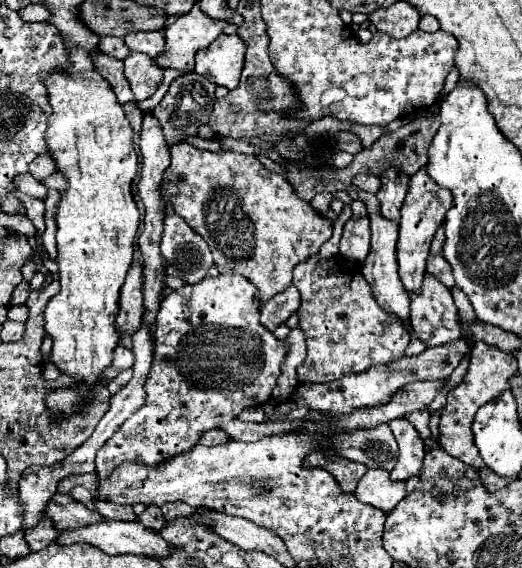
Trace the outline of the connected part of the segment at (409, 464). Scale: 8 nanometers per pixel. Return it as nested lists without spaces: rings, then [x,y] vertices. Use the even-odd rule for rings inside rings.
[[[404,417],[390,423],[390,429],[400,447],[400,457],[390,477],[394,481],[406,481],[408,477],[420,473],[420,465],[424,459],[424,443],[420,439],[420,433],[414,429],[414,425]]]

